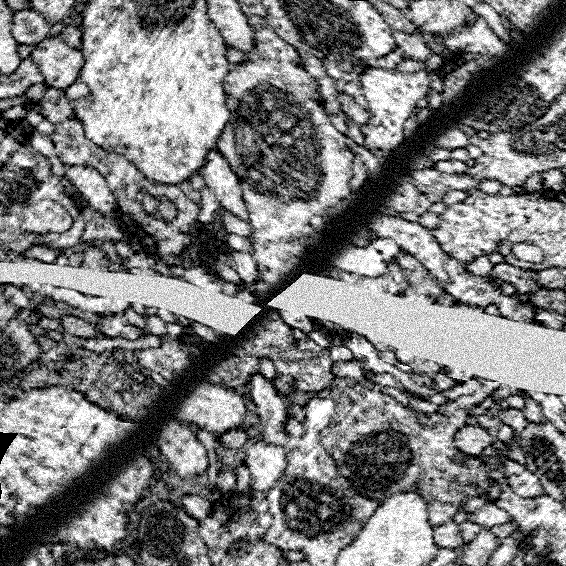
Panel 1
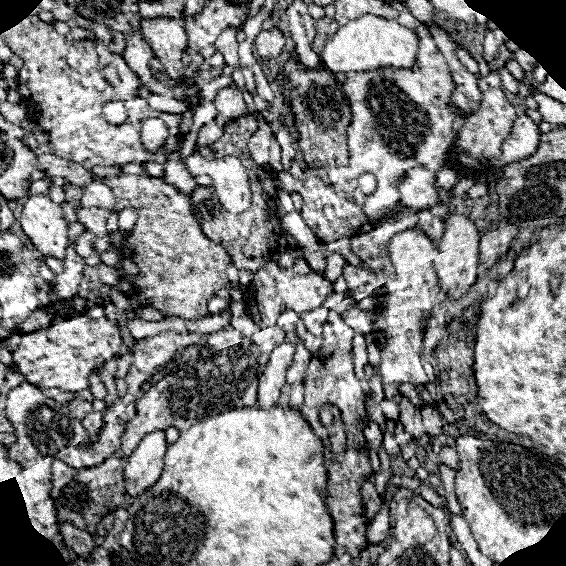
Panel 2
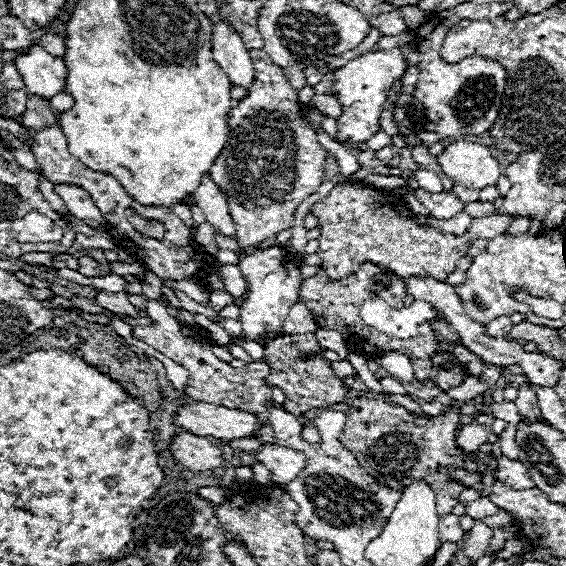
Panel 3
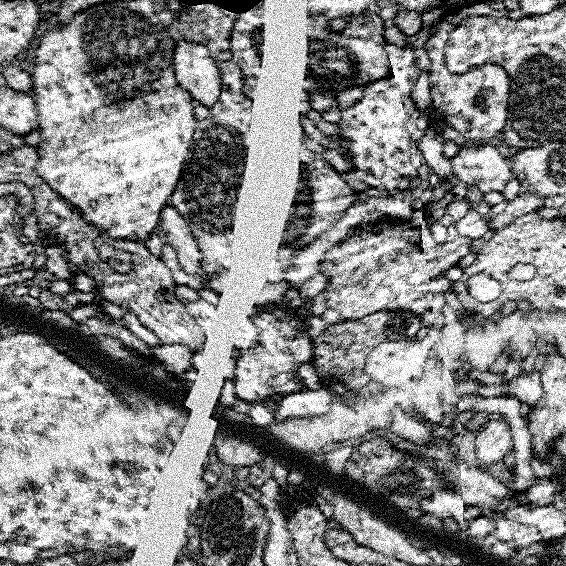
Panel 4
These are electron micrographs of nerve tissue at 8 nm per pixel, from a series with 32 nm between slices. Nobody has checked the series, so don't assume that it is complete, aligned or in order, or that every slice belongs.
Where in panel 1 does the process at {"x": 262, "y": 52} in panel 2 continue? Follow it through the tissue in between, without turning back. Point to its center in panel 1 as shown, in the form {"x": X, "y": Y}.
{"x": 471, "y": 440}

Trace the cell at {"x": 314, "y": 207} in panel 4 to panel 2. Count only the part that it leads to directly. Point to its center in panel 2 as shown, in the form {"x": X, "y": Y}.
{"x": 209, "y": 365}

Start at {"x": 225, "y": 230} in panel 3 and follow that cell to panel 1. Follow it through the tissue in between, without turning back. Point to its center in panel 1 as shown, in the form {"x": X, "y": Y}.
{"x": 220, "y": 178}

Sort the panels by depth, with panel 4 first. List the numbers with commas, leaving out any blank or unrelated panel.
4, 2, 3, 1

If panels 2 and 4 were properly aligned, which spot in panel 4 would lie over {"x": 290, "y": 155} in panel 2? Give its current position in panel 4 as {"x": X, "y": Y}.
{"x": 393, "y": 422}

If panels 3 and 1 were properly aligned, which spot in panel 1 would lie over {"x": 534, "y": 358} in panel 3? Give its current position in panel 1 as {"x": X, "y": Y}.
{"x": 512, "y": 301}

